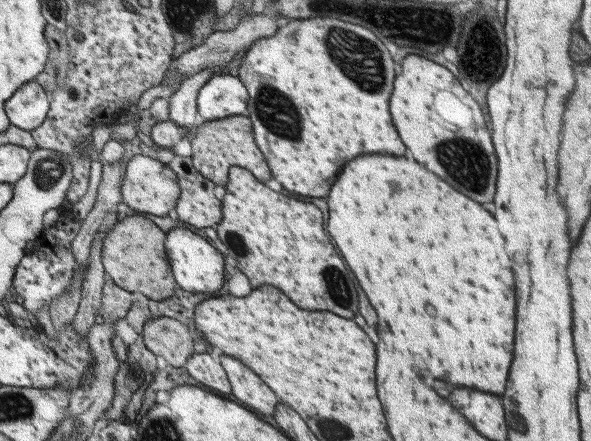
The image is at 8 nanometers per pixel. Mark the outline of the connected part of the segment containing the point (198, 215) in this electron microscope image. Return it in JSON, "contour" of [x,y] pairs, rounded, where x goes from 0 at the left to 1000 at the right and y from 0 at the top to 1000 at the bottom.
{"contour":[[[296,351],[284,374],[303,399],[306,422],[296,490],[335,519],[365,517],[377,497],[377,454],[362,440],[367,417],[338,395],[323,354]]]}

